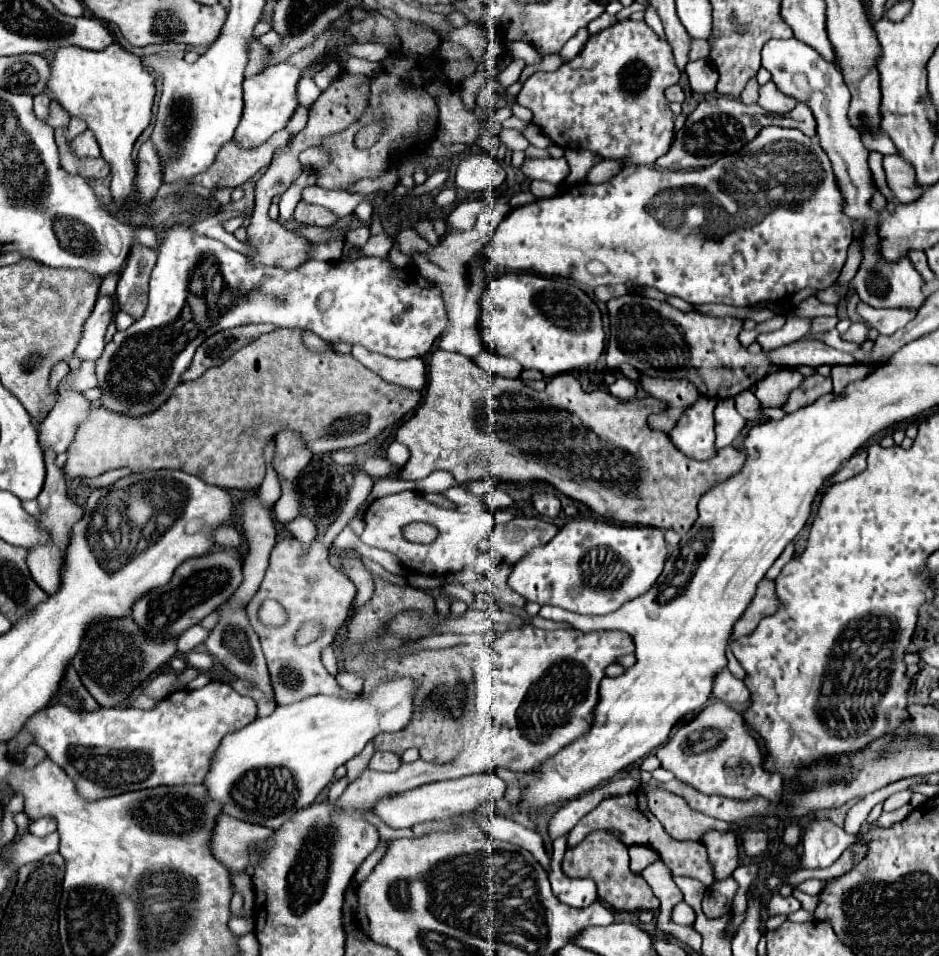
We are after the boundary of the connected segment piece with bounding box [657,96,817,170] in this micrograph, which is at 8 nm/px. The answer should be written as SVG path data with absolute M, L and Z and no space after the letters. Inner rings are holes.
M713 96L705 102L701 102L685 120L683 128L677 132L677 138L673 140L669 152L657 160L657 166L669 168L669 170L693 170L693 168L707 168L713 162L717 162L725 154L739 152L745 142L751 142L761 128L765 126L791 126L801 130L805 136L815 136L815 118L811 110L805 104L797 104L793 112L781 116L781 114L769 114L757 104L745 106L737 98L725 98L725 96Z

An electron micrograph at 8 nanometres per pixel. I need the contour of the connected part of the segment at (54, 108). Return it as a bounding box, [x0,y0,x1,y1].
[45,102,69,128]

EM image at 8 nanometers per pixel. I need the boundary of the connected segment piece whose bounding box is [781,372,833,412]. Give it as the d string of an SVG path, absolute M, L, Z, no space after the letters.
M811 374L811 376L805 376L805 382L801 382L801 386L797 390L793 390L793 394L789 394L785 406L781 406L783 412L795 412L803 406L809 406L813 404L819 396L831 392L833 386L831 386L831 378L829 376L821 376L821 374Z

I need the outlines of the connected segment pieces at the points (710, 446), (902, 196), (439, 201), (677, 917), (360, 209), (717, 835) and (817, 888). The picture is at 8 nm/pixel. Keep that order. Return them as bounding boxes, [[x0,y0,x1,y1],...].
[[669,396,715,460],[883,156,923,202],[435,188,455,208],[673,902,695,924],[355,194,375,222],[703,830,739,882],[795,880,823,896]]

